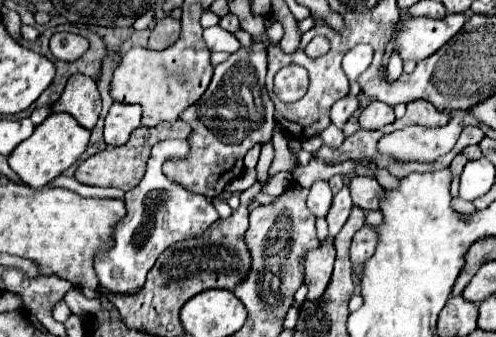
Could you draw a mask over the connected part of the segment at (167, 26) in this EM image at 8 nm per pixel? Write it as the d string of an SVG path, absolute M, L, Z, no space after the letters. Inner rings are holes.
M163 17L153 27L147 47L157 49L157 51L167 49L169 45L173 45L179 39L179 33L181 33L181 21L173 19L173 17Z

